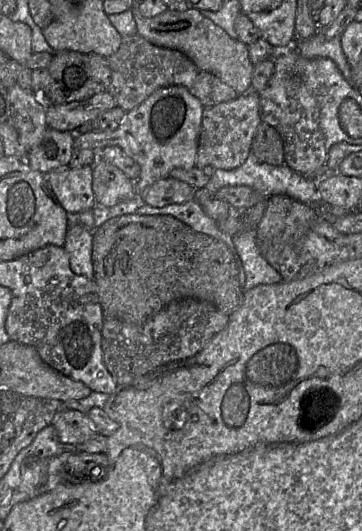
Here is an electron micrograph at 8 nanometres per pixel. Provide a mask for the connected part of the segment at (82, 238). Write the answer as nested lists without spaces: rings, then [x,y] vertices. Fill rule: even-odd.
[[[70,223],[66,232],[64,250],[69,257],[69,266],[76,275],[93,280],[92,264],[93,230],[86,229],[79,223]]]

